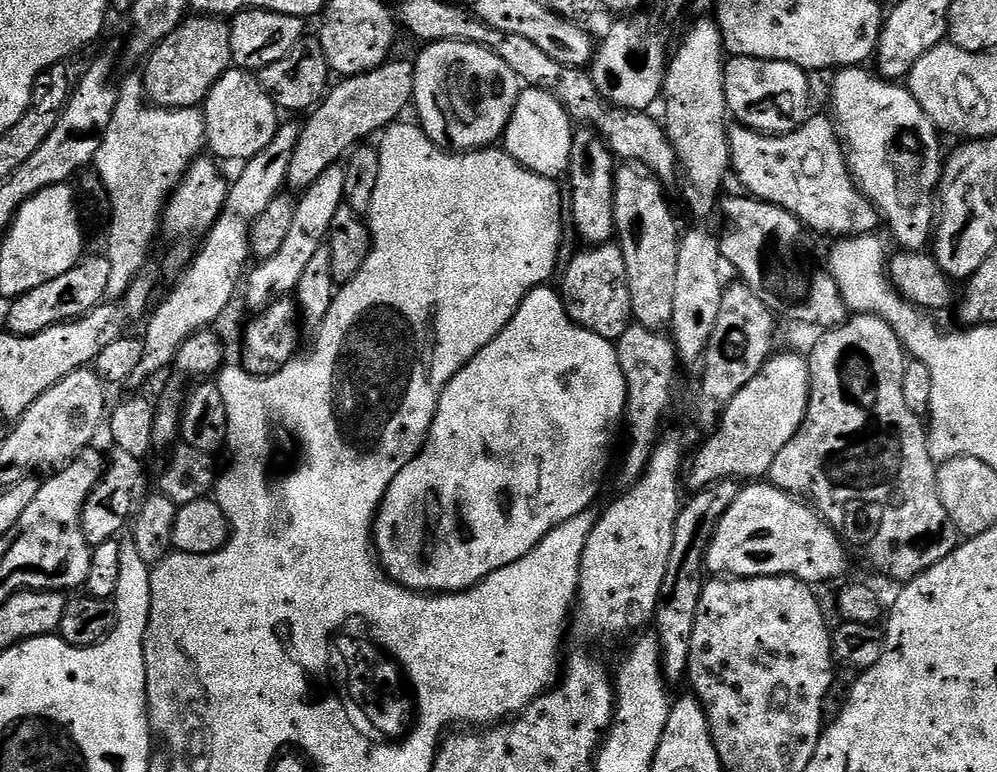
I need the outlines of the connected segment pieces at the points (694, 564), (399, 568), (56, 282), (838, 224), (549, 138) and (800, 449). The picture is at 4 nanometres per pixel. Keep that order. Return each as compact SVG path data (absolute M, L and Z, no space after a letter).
M735 480L711 484L695 493L692 501L680 509L674 526L674 546L670 550L670 562L666 566L666 578L660 588L660 607L656 610L654 632L660 642L660 668L665 681L675 686L688 675L690 662L690 638L694 638L694 622L698 614L698 602L706 583L706 557L708 547L718 530L718 522L730 510L734 498L738 498L741 485Z
M541 286L532 291L518 306L512 321L500 331L479 354L444 387L438 402L436 417L432 430L424 447L416 453L414 459L390 482L386 494L376 512L374 521L374 551L384 573L411 592L421 594L447 594L464 592L475 584L481 584L487 576L494 574L502 566L510 566L510 562L518 562L550 530L562 526L570 518L589 511L593 507L596 495L600 492L600 483L604 480L604 471L608 468L608 459L612 456L612 443L616 440L616 431L625 423L628 411L628 383L622 374L622 366L618 362L616 345L613 341L602 338L582 326L578 326L570 318L564 305L563 295L552 286Z
M104 254L85 255L66 274L58 274L50 282L42 282L42 286L34 286L34 290L26 290L26 294L15 297L8 308L7 331L13 336L33 336L50 326L70 324L79 320L99 304L105 303L106 284L110 277L110 262Z
M813 115L796 132L785 136L770 136L755 132L752 128L736 126L728 133L728 145L732 151L731 171L744 183L743 191L758 200L765 200L774 206L782 206L790 214L800 219L805 229L832 235L832 238L866 236L881 227L882 217L870 203L863 192L856 186L851 172L848 171L846 149L841 141L839 131L831 119Z
M525 87L504 131L502 147L528 172L560 178L567 173L572 162L573 135L574 121L562 102L541 88Z
M867 314L849 315L844 323L838 325L837 328L827 329L821 336L824 337L812 348L812 356L810 355L808 366L812 375L812 397L808 403L808 413L798 430L798 434L794 434L794 438L790 438L790 442L786 442L786 446L782 446L778 458L774 458L774 466L770 466L767 479L775 488L781 488L783 492L788 492L797 498L803 498L815 505L824 521L836 529L841 540L847 542L853 549L856 547L868 552L869 558L890 579L900 580L899 582L913 580L914 577L930 570L930 566L942 562L942 558L950 555L958 543L958 533L954 522L948 520L946 506L942 506L942 498L938 494L938 482L936 481L938 464L932 459L932 452L928 449L928 433L925 421L916 416L914 410L910 410L910 406L906 406L906 398L902 398L902 378L906 378L909 361L904 343L900 341L898 334L885 320Z

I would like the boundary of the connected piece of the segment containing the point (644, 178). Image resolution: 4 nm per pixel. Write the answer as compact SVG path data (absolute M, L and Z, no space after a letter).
M639 166L617 167L616 185L614 186L614 220L622 258L626 262L632 319L639 327L648 332L658 333L663 333L674 318L674 290L676 289L678 250L682 235L681 229L676 229L676 216L672 213L664 192L666 192L665 185L661 184L651 172L645 172Z

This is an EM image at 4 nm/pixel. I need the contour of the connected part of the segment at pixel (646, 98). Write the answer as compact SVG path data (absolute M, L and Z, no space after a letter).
M632 14L627 18L620 18L616 25L609 30L604 36L604 41L599 41L595 49L590 71L594 86L610 101L620 108L634 110L635 112L649 111L653 106L652 103L661 99L664 91L664 77L668 75L668 61L670 59L670 48L664 41L664 36L656 27L659 26L660 20L656 16L640 16L641 14Z

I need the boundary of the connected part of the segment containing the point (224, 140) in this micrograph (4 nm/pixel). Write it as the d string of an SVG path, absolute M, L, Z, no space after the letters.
M235 66L222 74L218 82L214 82L210 94L204 99L202 109L206 124L207 151L220 162L253 160L255 156L262 154L262 150L266 150L266 146L270 146L282 123L281 113L270 94L266 94L266 90L260 85L259 79L253 73Z

